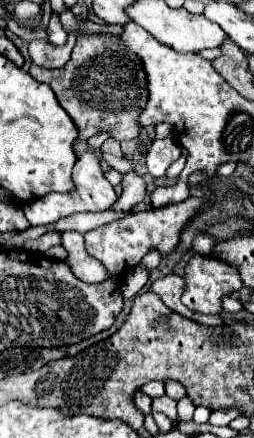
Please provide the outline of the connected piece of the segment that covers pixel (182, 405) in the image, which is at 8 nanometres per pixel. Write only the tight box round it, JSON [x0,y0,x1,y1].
[178,396,194,422]

